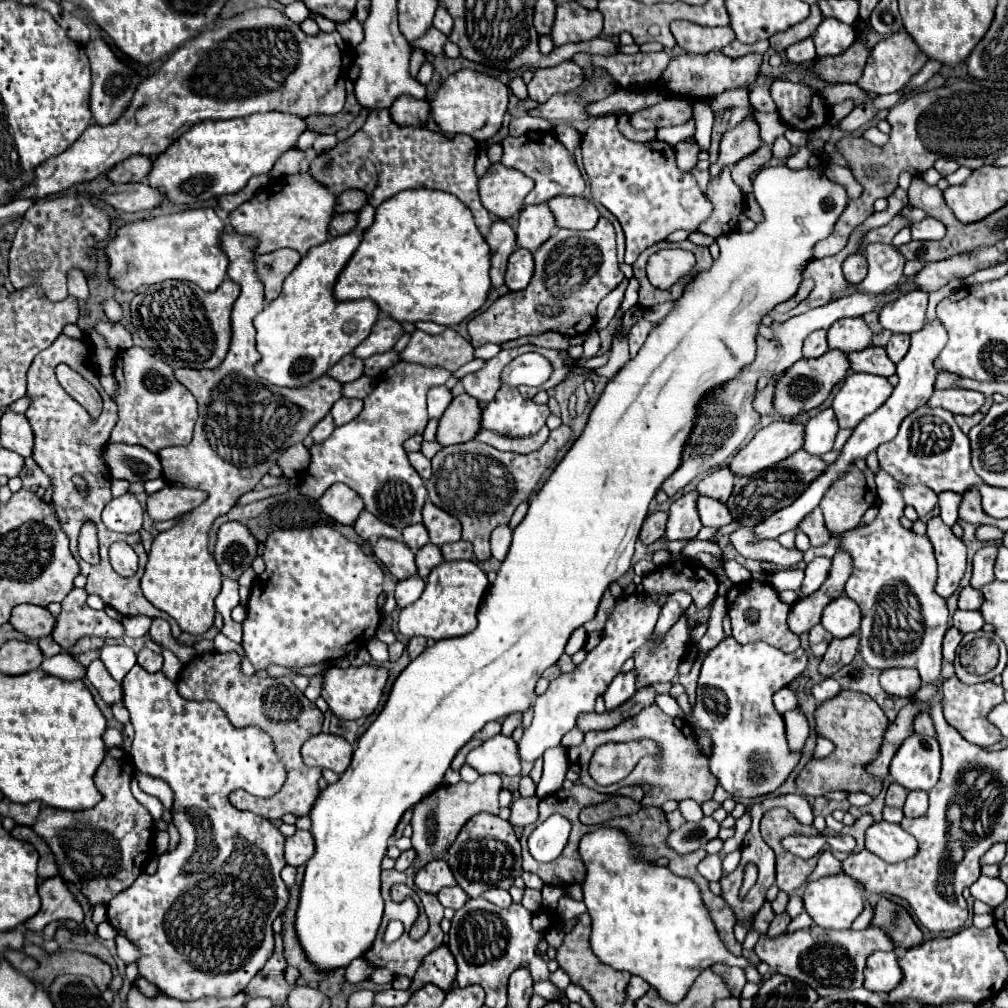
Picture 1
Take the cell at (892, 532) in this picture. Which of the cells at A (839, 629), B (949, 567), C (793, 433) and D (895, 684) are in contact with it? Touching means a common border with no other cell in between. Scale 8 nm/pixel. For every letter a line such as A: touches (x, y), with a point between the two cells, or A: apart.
A: touches (858, 607)
B: touches (936, 568)
C: apart
D: touches (906, 667)

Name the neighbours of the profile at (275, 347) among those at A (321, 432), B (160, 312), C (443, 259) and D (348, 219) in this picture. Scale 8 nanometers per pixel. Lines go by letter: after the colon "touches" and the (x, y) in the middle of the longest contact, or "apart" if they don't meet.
A: apart
B: apart
C: touches (346, 264)
D: touches (349, 231)

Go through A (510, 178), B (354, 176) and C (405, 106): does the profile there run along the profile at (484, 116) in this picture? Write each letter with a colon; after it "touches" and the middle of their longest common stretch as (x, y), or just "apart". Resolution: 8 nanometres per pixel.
A: apart
B: touches (468, 135)
C: touches (428, 107)

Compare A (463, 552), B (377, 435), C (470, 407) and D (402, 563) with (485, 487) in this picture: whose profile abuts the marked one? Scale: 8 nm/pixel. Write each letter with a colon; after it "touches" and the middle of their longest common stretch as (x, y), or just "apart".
A: touches (472, 547)
B: touches (426, 489)
C: touches (458, 443)
D: apart

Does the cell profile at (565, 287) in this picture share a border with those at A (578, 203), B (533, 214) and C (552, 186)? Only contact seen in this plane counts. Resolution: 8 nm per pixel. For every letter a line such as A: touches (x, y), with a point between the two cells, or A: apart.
A: touches (579, 229)
B: touches (546, 240)
C: apart

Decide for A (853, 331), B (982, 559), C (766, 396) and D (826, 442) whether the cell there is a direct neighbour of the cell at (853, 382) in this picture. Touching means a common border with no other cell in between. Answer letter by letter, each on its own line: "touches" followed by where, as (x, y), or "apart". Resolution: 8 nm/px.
A: apart
B: apart
C: apart
D: touches (836, 417)

